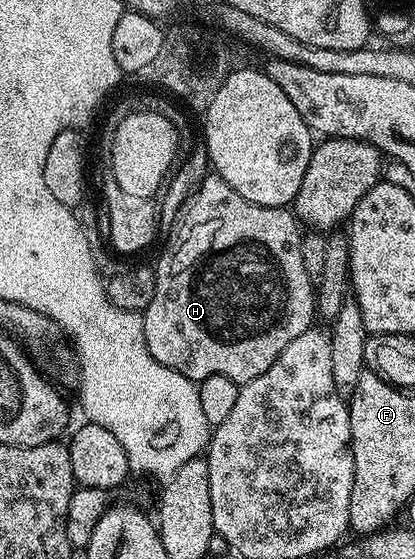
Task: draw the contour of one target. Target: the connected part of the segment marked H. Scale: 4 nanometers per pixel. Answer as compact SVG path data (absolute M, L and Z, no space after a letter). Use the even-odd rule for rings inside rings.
M209 172L208 175L200 181L200 185L189 194L188 200L185 202L184 209L178 219L178 225L175 227L171 237L172 236L172 243L165 248L164 255L162 255L157 262L154 262L154 269L156 272L154 300L150 300L150 304L142 312L144 316L146 348L150 348L150 356L154 356L154 360L158 360L158 364L166 364L166 368L174 368L174 372L182 372L182 376L186 376L191 382L197 384L202 380L206 380L206 376L226 376L230 380L237 382L237 384L243 384L250 380L254 380L258 376L262 376L262 372L266 372L266 368L270 368L270 364L274 364L274 360L278 360L278 356L282 356L282 352L286 352L290 340L298 340L298 336L302 336L302 332L313 329L314 322L312 322L312 317L315 319L318 314L316 309L316 286L314 285L313 275L306 272L306 264L302 260L302 226L291 209L283 206L263 206L262 204L254 204L250 200L246 200L246 196L238 196L238 192L234 192L234 188L230 188L230 184L226 184L226 180L222 180L219 174Z

